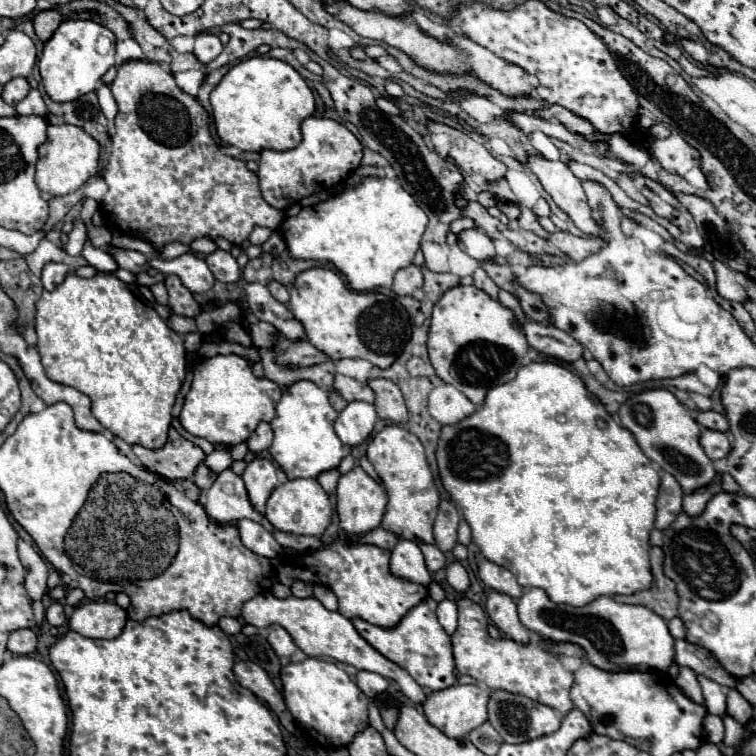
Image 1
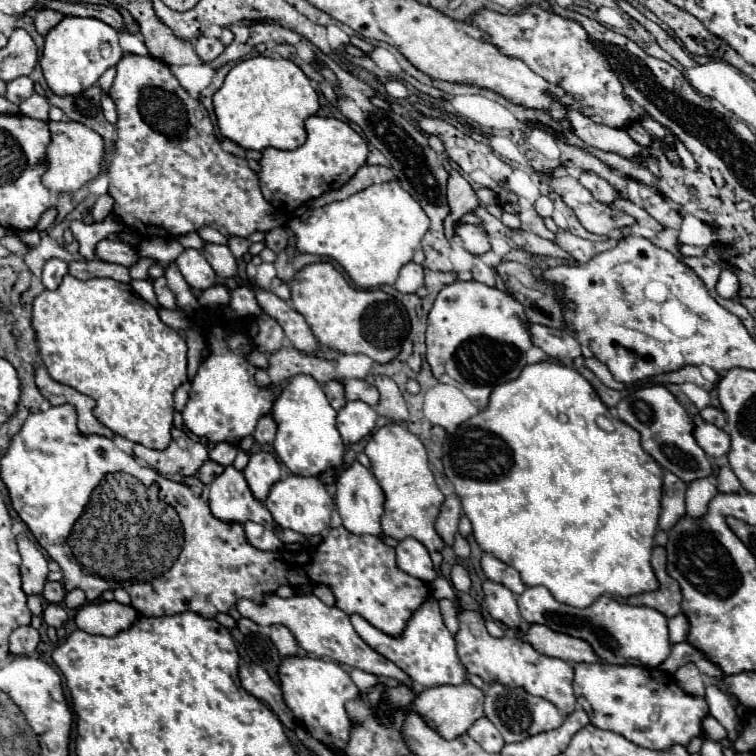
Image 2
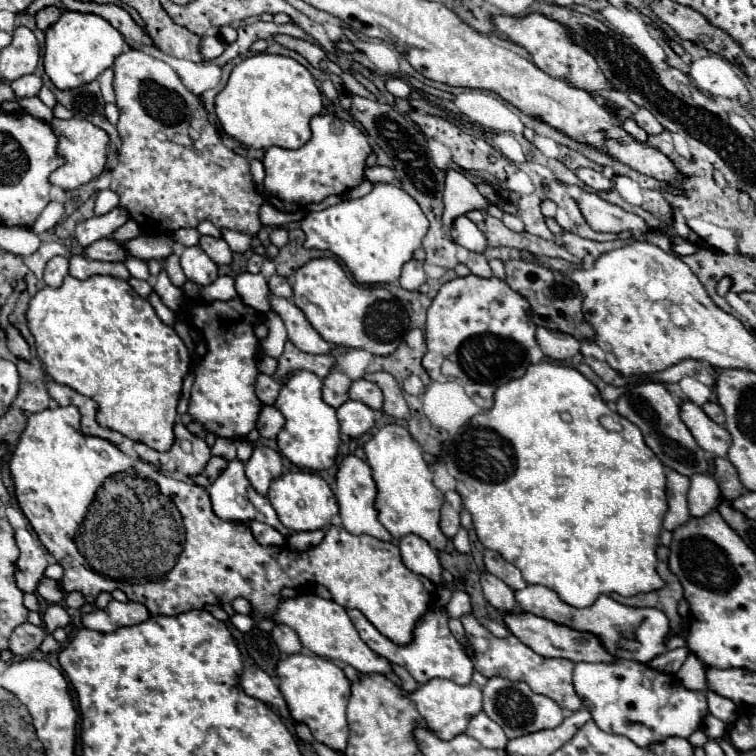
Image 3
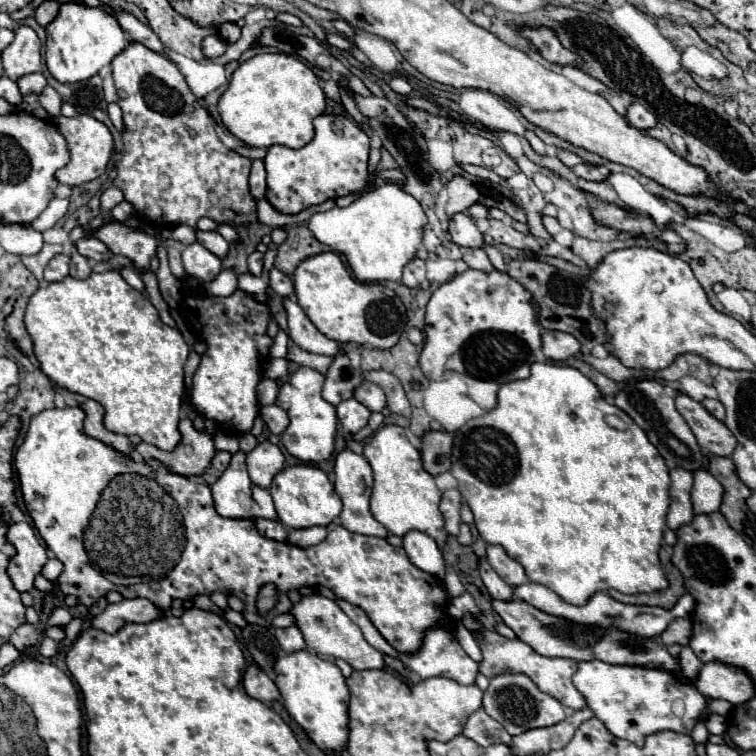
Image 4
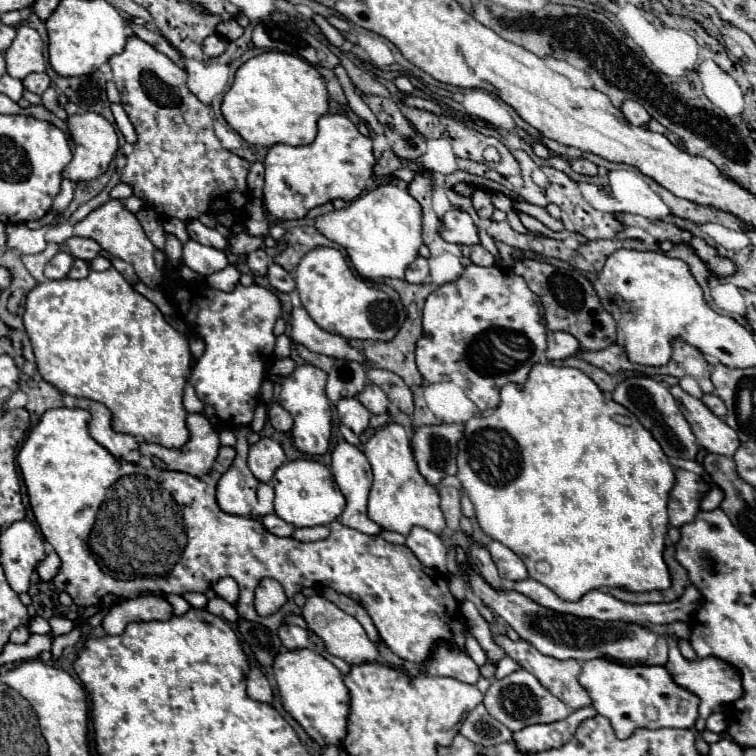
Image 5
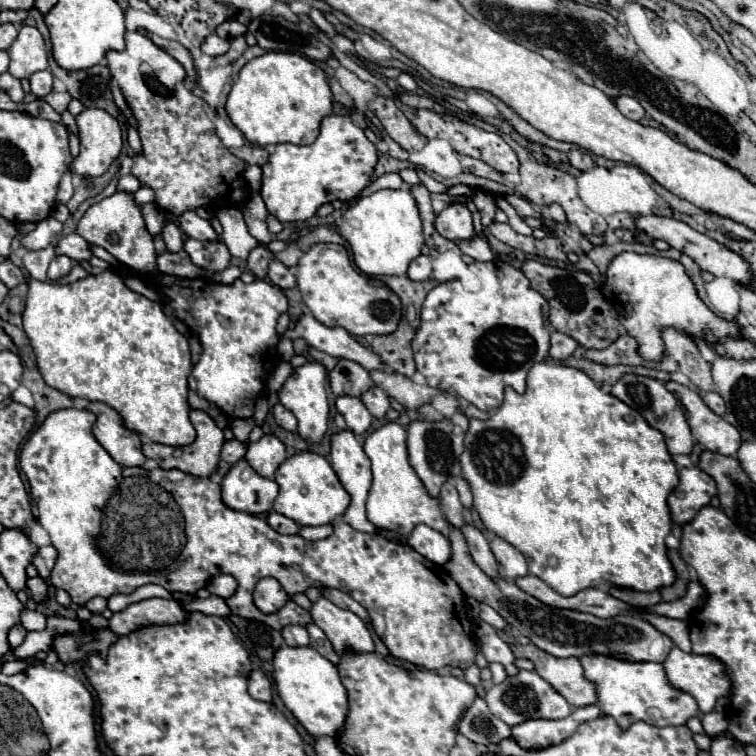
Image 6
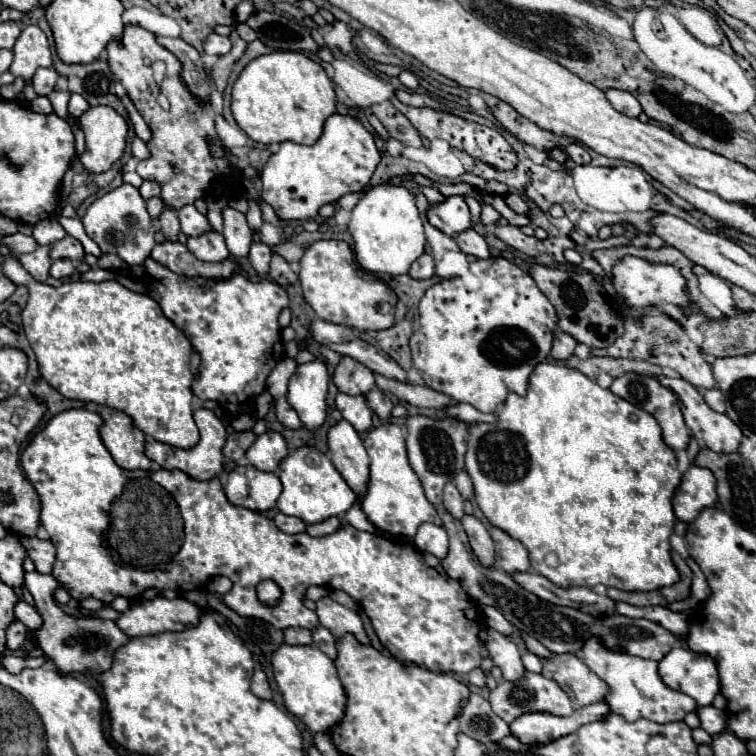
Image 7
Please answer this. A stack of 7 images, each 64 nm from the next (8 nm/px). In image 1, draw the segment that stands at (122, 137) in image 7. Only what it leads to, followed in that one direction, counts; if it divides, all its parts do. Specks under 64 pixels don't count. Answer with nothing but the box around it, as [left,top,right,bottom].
[36,124,100,196]

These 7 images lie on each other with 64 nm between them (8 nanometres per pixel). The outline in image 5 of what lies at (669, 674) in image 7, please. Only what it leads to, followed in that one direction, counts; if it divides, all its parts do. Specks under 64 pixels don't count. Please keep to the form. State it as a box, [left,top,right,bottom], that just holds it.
[666,644,742,732]

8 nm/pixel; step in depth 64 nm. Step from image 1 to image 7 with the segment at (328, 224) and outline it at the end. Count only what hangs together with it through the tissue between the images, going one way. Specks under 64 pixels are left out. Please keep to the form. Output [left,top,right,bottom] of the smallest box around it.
[348,184,426,276]

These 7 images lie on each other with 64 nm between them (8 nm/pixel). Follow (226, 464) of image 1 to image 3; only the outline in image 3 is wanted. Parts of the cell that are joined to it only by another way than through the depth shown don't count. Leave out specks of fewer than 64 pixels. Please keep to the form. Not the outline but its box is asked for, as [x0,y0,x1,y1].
[212,438,236,460]

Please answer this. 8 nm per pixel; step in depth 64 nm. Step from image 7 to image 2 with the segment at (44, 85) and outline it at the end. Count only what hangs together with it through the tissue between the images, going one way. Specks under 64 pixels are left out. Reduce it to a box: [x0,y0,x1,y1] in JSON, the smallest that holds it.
[6,76,34,104]

